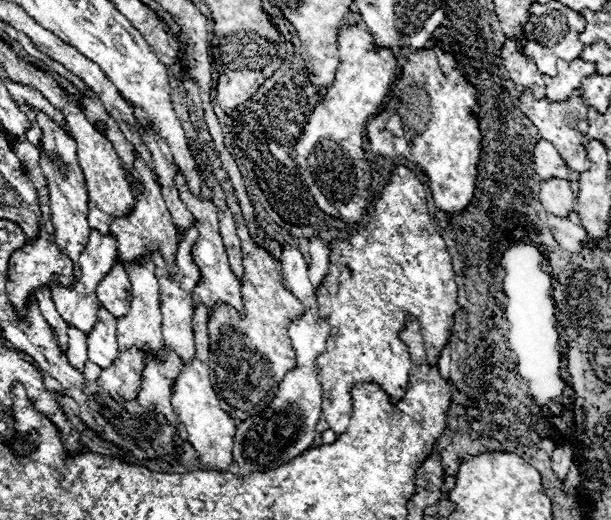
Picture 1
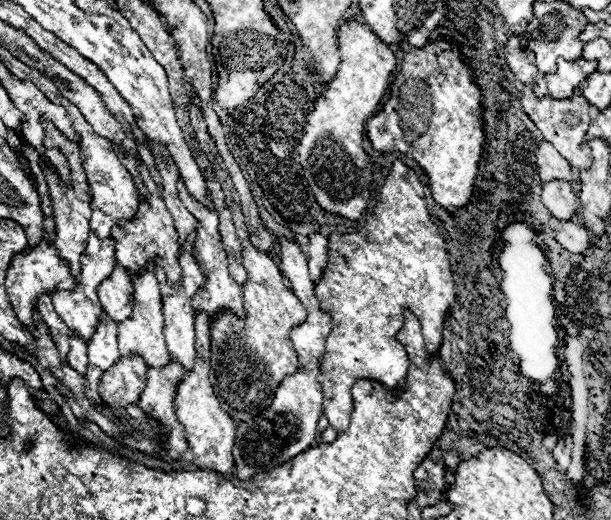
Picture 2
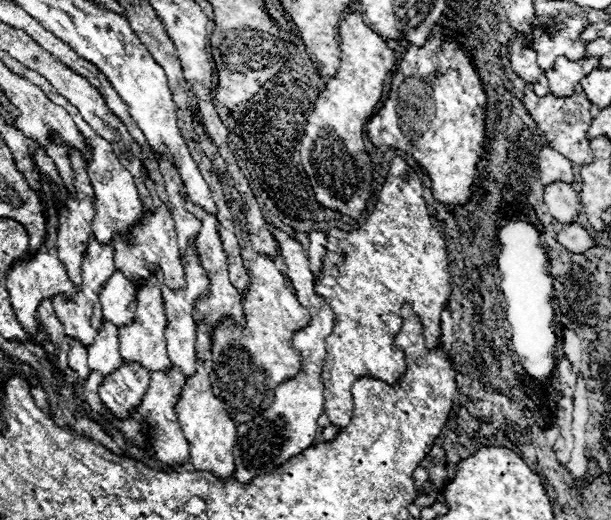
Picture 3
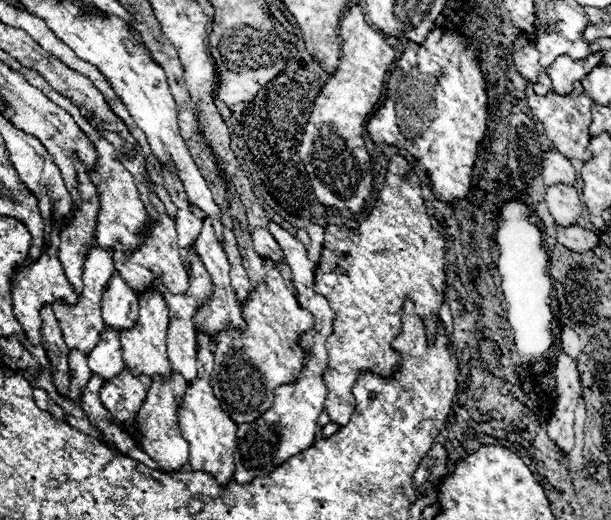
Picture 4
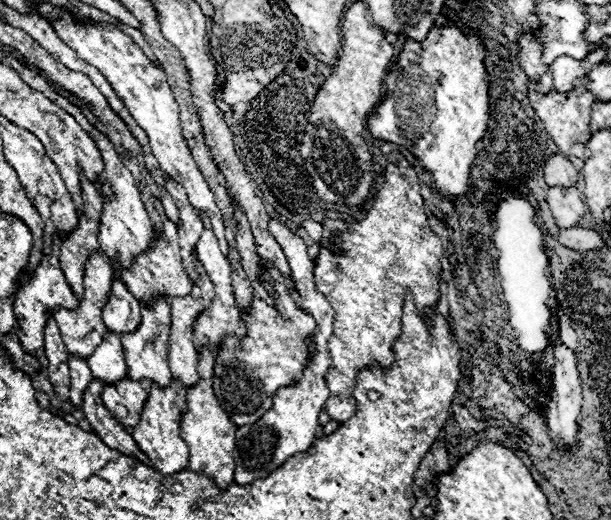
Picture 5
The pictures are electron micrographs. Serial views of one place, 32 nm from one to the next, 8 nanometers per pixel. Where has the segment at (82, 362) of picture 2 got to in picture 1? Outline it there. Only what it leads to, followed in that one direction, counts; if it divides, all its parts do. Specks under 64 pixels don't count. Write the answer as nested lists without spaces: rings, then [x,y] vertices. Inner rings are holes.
[[[68,326],[68,350],[66,350],[66,356],[72,362],[72,366],[76,366],[80,370],[82,370],[84,362],[88,360],[88,356],[86,356],[86,336],[80,334],[80,330],[72,328],[72,326]]]

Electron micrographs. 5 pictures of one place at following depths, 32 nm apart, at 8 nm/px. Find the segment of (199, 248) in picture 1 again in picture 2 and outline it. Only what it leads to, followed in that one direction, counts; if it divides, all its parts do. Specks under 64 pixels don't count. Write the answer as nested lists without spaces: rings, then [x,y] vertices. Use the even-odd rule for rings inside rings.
[[[182,178],[178,180],[178,192],[180,192],[180,200],[184,202],[184,206],[196,216],[198,220],[198,238],[196,238],[196,244],[194,244],[194,258],[196,262],[200,264],[200,268],[204,270],[204,276],[206,276],[206,284],[204,288],[200,288],[194,296],[194,308],[202,308],[206,310],[210,316],[214,316],[220,308],[230,308],[238,314],[238,318],[242,318],[246,314],[244,306],[242,306],[242,288],[232,280],[230,276],[230,270],[228,270],[228,260],[226,260],[226,252],[224,252],[224,246],[222,246],[222,238],[220,238],[220,232],[218,232],[218,214],[216,210],[210,210],[206,208],[204,204],[192,200],[192,196],[188,194]]]

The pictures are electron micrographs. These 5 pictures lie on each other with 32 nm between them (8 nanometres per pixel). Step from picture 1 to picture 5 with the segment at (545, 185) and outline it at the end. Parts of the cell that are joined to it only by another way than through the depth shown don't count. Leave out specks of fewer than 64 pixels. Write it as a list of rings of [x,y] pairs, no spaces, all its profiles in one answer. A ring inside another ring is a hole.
[[[552,186],[546,196],[548,208],[558,224],[558,228],[572,228],[578,224],[578,220],[586,212],[586,204],[582,202],[582,196],[576,188],[564,188],[564,186]]]

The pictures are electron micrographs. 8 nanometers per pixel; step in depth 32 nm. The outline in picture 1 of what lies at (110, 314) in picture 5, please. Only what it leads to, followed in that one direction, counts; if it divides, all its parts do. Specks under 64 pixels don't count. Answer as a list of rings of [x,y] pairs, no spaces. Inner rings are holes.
[[[114,264],[112,270],[96,286],[96,296],[100,304],[114,318],[120,318],[128,312],[128,302],[130,302],[128,292],[130,292],[130,282],[128,282],[128,274],[122,264]]]

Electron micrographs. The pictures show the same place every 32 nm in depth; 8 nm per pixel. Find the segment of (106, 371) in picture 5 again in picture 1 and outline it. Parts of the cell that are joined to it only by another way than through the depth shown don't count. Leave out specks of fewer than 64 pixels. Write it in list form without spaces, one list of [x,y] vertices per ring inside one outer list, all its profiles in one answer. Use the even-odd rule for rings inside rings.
[[[98,306],[98,318],[86,342],[88,342],[88,358],[92,362],[96,362],[100,368],[112,364],[112,360],[118,354],[116,318],[104,306]]]

